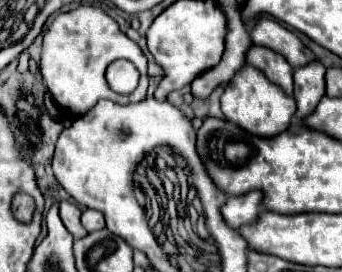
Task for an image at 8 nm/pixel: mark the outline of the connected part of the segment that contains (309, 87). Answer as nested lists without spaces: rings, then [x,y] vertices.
[[[312,59],[304,67],[294,69],[294,83],[296,83],[296,117],[304,119],[304,115],[312,113],[312,107],[318,105],[320,97],[324,97],[324,73],[326,67],[320,59]]]

